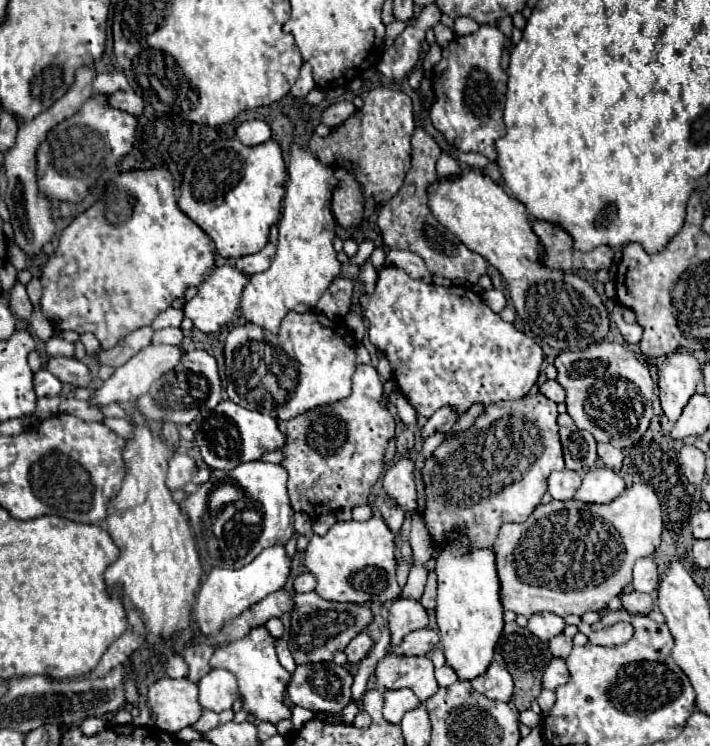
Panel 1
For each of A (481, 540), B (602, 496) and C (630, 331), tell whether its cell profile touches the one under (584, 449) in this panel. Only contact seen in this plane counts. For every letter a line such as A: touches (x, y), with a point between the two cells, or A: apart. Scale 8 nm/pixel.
A: touches (560, 441)
B: touches (590, 467)
C: apart

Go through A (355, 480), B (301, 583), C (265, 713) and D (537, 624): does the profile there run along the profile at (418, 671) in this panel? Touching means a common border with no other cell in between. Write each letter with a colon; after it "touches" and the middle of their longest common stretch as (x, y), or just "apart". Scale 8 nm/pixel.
A: apart
B: apart
C: apart
D: apart

